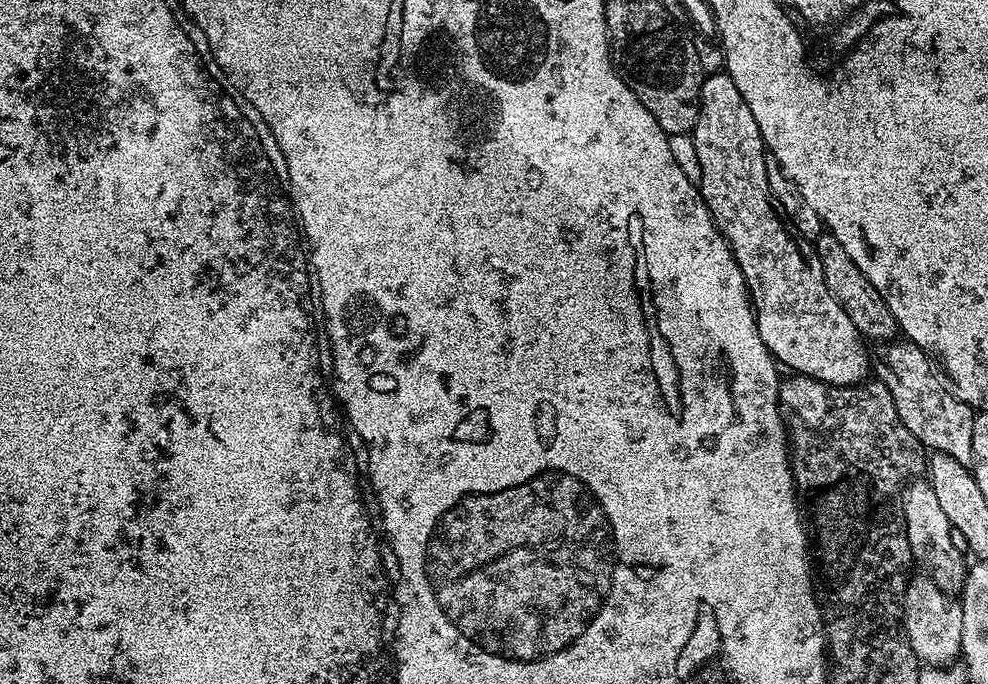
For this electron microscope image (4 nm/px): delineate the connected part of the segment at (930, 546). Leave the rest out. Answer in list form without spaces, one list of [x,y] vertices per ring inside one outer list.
[[[916,478],[903,489],[898,500],[904,518],[906,538],[910,542],[913,561],[922,567],[923,575],[933,580],[942,591],[949,594],[960,594],[964,590],[964,580],[968,576],[969,565],[964,564],[965,553],[961,545],[952,540],[952,527],[942,511],[942,505],[928,485],[927,479]]]

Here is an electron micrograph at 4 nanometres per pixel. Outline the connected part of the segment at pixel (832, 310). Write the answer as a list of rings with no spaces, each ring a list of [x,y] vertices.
[[[719,71],[713,76],[711,73],[704,77],[700,91],[700,116],[690,135],[694,150],[698,150],[698,166],[702,166],[698,181],[700,193],[710,210],[712,221],[716,223],[716,229],[732,247],[732,257],[742,270],[752,301],[752,311],[756,314],[758,334],[762,334],[762,342],[766,342],[777,361],[783,367],[785,364],[792,368],[788,370],[793,373],[818,378],[834,386],[863,384],[870,376],[870,352],[866,341],[854,322],[850,322],[846,310],[838,306],[834,294],[826,290],[826,282],[822,278],[822,262],[818,262],[815,247],[797,235],[787,216],[772,199],[766,174],[764,139],[758,130],[758,122],[754,122],[754,114],[750,114],[746,98],[738,94],[734,78],[730,78],[727,71]]]

